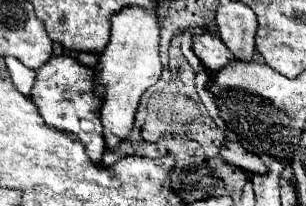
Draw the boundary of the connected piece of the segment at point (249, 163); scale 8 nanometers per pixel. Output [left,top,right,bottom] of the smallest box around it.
[220,142,266,174]

